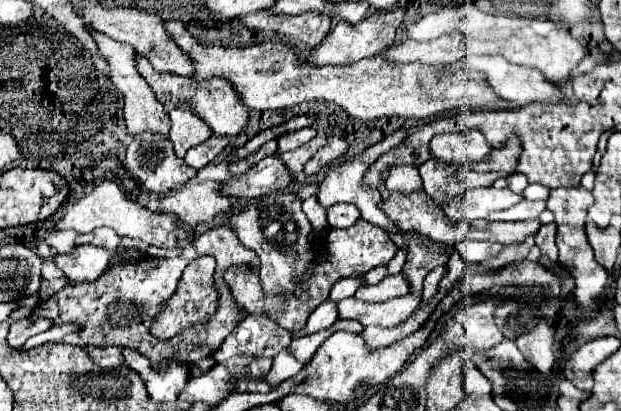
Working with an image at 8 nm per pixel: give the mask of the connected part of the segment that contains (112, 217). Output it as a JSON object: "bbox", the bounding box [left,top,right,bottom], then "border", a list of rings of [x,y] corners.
{"bbox":[55,181,179,247],"border":[[[103,181],[99,187],[95,187],[85,197],[81,197],[77,201],[69,201],[65,205],[63,219],[55,227],[57,229],[73,229],[77,233],[89,233],[99,227],[109,227],[121,237],[141,239],[141,241],[145,241],[149,245],[157,245],[157,247],[179,247],[177,225],[179,225],[179,219],[175,219],[175,215],[151,213],[147,207],[141,207],[139,203],[125,199],[115,181]]]}

